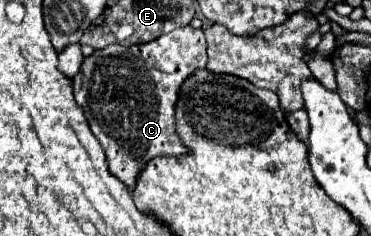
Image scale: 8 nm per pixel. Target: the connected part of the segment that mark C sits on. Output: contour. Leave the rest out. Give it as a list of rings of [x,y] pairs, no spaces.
[[[192,26],[178,28],[174,32],[160,36],[158,40],[152,40],[148,44],[134,44],[130,48],[120,44],[110,44],[108,48],[94,50],[94,54],[82,62],[80,86],[78,86],[78,74],[74,78],[74,98],[78,104],[82,104],[80,108],[84,110],[88,126],[106,152],[110,174],[122,180],[130,192],[134,190],[134,184],[138,182],[142,168],[154,156],[190,154],[190,150],[180,142],[176,134],[174,108],[178,102],[180,86],[186,80],[186,76],[192,76],[196,70],[202,70],[204,66],[206,66],[204,32],[194,30]]]

